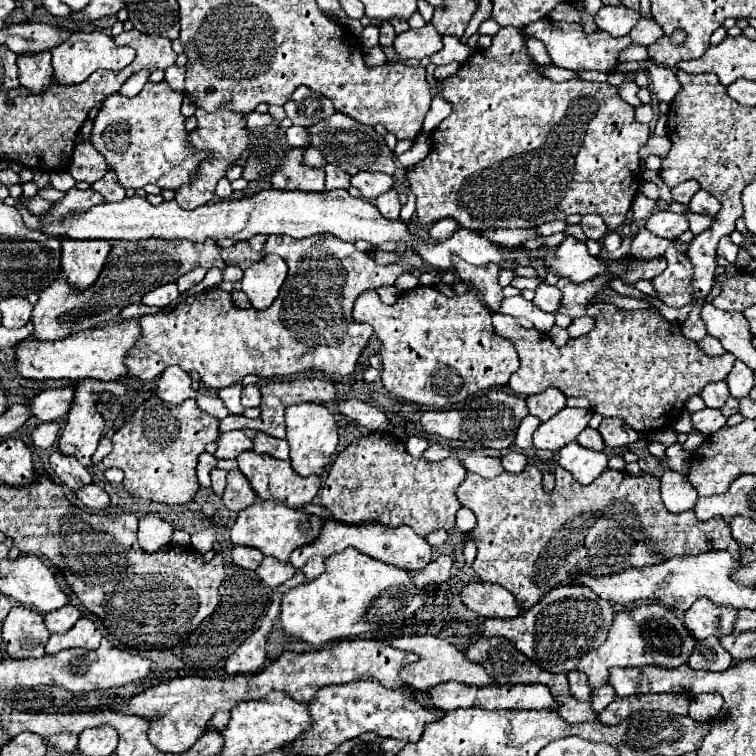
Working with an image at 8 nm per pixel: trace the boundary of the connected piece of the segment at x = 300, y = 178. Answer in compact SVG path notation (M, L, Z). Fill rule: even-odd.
M294 147L284 155L282 169L272 175L274 189L288 191L324 191L324 169L312 169L300 163L302 147Z

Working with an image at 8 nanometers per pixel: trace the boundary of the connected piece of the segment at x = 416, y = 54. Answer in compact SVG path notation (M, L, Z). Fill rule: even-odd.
M428 21L422 29L410 29L406 33L396 35L394 49L400 59L422 59L440 51L442 37L436 33L432 23Z

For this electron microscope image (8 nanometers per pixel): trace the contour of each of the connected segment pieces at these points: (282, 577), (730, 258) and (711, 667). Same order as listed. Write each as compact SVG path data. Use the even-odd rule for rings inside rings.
M264 557L262 565L256 569L256 573L260 575L260 579L270 585L270 587L278 587L282 585L284 581L292 579L296 569L290 565L290 563L282 563L282 561L276 561L274 557Z
M722 237L722 239L720 239L720 243L718 243L718 249L716 249L718 257L724 257L728 263L734 263L734 261L736 261L738 251L740 251L740 247L738 247L738 245L734 245L730 237Z
M696 645L688 665L704 671L726 671L732 665L732 657L722 645Z

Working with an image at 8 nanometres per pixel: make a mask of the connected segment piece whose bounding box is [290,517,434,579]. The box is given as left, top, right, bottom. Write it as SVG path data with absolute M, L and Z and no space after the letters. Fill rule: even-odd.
M332 517L328 519L322 519L322 531L320 531L320 537L316 537L316 541L308 543L308 545L302 545L300 549L292 551L290 555L290 563L304 571L306 579L314 579L318 577L322 571L324 571L324 559L330 557L332 553L338 553L338 551L344 551L346 547L354 547L378 561L384 561L384 563L390 563L394 567L400 567L400 569L424 569L432 557L434 557L434 549L432 545L420 537L412 527L406 527L406 525L400 525L400 527L386 527L386 525L380 525L380 523L364 523L364 525L348 525L348 523L342 523L342 521L336 521Z

